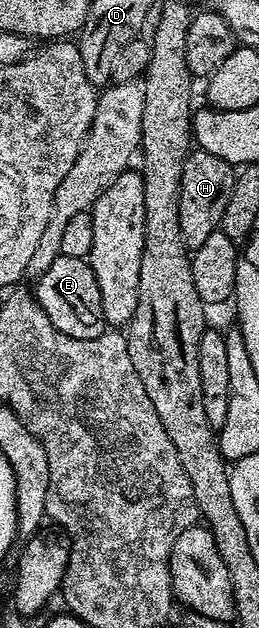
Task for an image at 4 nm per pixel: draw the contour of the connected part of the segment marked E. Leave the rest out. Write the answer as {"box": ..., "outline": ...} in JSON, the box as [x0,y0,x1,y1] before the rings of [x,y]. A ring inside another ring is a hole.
{"box":[33,254,109,339],"outline":[[[59,254],[53,265],[49,265],[49,269],[38,276],[36,283],[39,283],[33,287],[36,301],[49,317],[49,321],[53,321],[55,328],[65,333],[65,337],[96,339],[108,330],[109,325],[101,309],[101,285],[97,285],[97,277],[87,259]]]}

